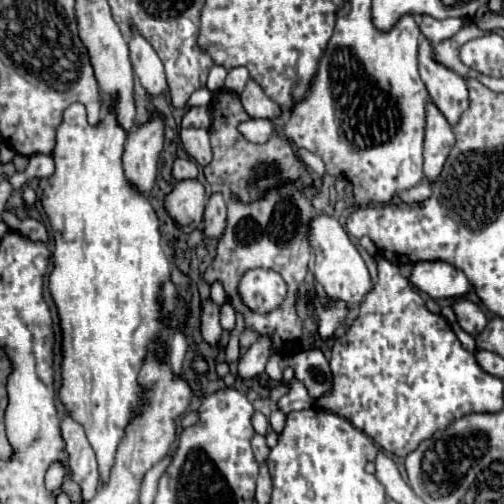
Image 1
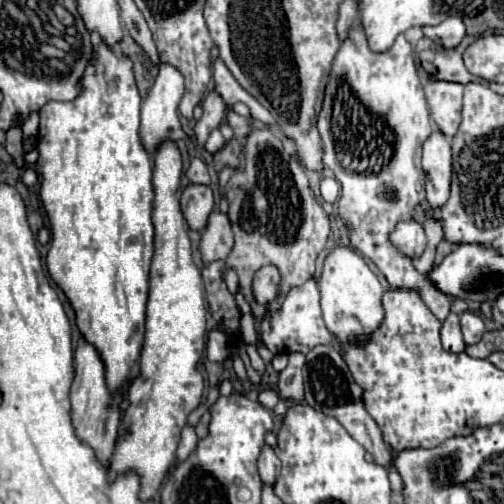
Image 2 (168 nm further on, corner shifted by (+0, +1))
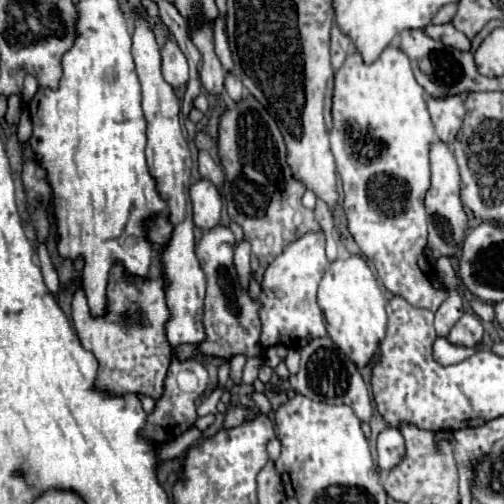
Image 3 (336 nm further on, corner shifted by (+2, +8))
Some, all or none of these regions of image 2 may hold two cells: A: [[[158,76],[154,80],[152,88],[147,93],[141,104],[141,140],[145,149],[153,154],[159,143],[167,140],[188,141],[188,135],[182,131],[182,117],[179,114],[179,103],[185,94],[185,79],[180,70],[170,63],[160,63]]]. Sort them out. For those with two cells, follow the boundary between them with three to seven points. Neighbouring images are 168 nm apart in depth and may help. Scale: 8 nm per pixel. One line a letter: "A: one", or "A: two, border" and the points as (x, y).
A: one

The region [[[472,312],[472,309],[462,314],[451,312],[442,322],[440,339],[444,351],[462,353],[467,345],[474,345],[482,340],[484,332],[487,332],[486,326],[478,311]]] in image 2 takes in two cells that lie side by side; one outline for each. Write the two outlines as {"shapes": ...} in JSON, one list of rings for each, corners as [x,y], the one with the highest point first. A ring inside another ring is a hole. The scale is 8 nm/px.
{"shapes":[[[[469,309],[460,314],[461,331],[463,333],[463,341],[466,345],[474,345],[482,340],[484,332],[487,332],[483,318],[478,311]]],[[[455,312],[448,314],[446,320],[442,322],[440,339],[444,351],[454,354],[465,352],[467,345],[463,341],[460,314],[456,314]]]]}

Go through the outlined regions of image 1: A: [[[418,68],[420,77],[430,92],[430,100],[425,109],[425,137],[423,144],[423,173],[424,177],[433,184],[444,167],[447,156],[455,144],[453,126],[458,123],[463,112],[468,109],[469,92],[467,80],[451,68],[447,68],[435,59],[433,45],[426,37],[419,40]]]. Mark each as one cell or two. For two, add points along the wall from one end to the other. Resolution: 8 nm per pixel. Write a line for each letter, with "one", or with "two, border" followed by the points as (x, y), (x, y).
A: two, border (432, 100), (441, 113), (452, 126)

